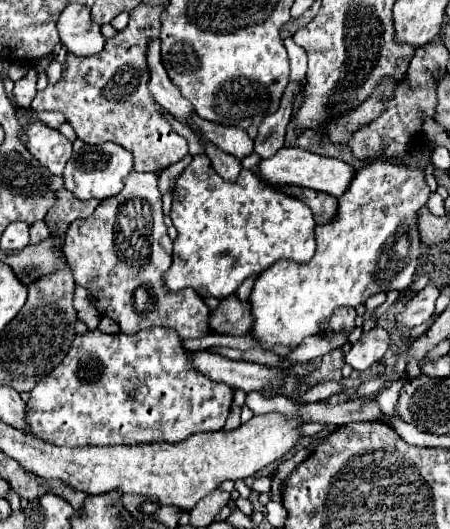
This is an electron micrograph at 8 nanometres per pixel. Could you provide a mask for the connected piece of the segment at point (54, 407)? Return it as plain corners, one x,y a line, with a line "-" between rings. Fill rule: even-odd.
154,327
140,331
132,337
118,333
118,335
106,335
102,331
88,331
84,335
76,335
70,351
62,359
62,363
44,379
36,383
36,387
30,393
28,401
28,423
32,429
32,435
54,443
54,445
66,445
66,447
84,447
84,445
132,445
132,443
154,443
154,441
170,441
178,443
186,437
200,433
200,431
218,431
224,427
224,421
228,417
228,409
232,403
232,389
226,387
226,383
210,381
210,377
202,375
200,371
194,371
194,365
190,363
190,351
182,347
182,337
176,331
170,331
170,327

